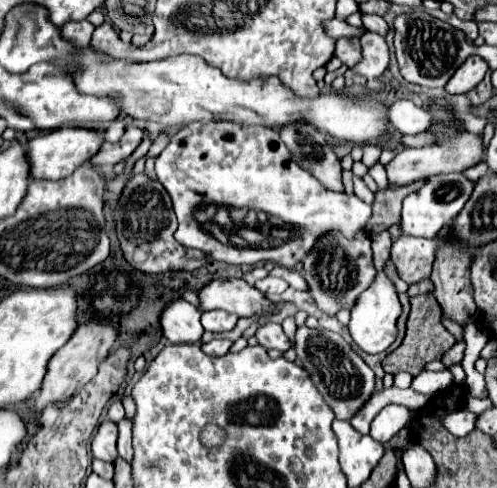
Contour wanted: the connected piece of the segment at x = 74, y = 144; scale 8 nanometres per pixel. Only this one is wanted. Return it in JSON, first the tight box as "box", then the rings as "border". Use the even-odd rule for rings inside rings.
{"box":[27,125,103,181],"border":[[[63,125],[61,129],[53,129],[47,133],[39,133],[29,141],[27,147],[27,161],[29,161],[29,173],[31,179],[45,179],[55,181],[69,177],[79,165],[83,165],[91,155],[99,151],[103,143],[103,135],[97,131],[81,129],[77,125]]]}

